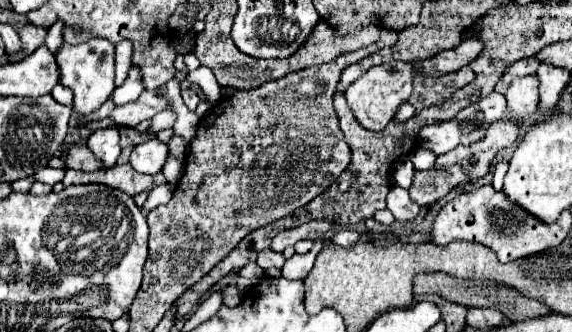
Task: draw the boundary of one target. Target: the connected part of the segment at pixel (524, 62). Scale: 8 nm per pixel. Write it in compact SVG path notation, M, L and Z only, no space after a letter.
M527 57L527 59L519 59L519 61L515 61L511 67L507 67L507 69L505 69L503 79L497 83L495 91L497 91L497 93L501 93L501 95L505 95L505 93L507 93L507 87L511 85L511 81L513 81L515 77L535 75L537 67L539 67L539 61L537 61L535 57L533 57L533 59L531 59L531 57Z

